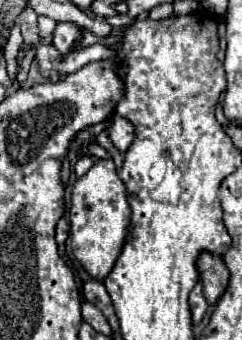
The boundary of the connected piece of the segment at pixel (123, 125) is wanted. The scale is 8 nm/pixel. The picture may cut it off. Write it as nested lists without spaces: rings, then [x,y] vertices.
[[[118,114],[112,116],[110,140],[112,140],[112,144],[114,144],[122,154],[124,154],[124,152],[128,150],[128,146],[132,144],[134,134],[136,134],[136,126],[134,126],[130,120],[126,120],[126,118],[118,116]]]

